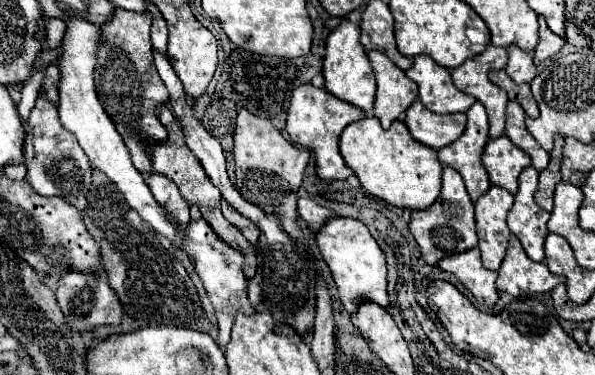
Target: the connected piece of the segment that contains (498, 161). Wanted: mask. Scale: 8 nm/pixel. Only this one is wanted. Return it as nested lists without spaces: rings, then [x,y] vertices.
[[[507,135],[491,139],[483,153],[483,165],[493,185],[507,189],[511,195],[517,193],[519,173],[531,165],[529,155],[515,147]]]

